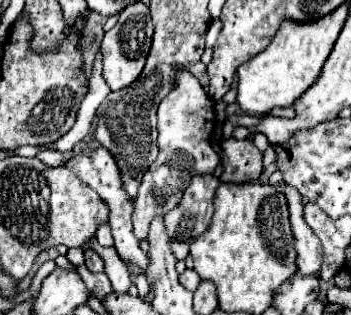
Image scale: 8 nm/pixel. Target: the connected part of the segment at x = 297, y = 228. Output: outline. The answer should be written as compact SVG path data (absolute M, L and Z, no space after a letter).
M277 184L281 192L287 196L287 206L289 206L289 220L291 220L291 230L295 238L295 252L297 252L297 270L301 274L317 274L321 270L321 260L323 260L323 248L313 234L313 230L305 224L303 218L303 196L295 190L289 188L289 184Z

